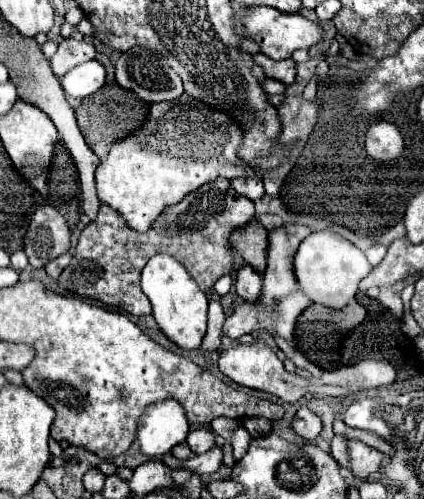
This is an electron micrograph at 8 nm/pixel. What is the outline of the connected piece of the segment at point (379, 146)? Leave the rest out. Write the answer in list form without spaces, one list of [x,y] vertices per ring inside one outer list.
[[[372,122],[366,132],[366,152],[376,160],[398,158],[404,150],[404,138],[392,122]]]

